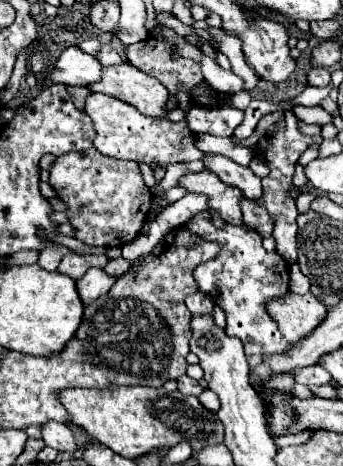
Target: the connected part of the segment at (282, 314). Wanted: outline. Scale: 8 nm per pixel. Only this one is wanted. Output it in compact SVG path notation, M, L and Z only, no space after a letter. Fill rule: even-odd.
M292 294L266 302L266 310L274 316L282 336L294 344L310 334L326 316L326 306L312 294Z

